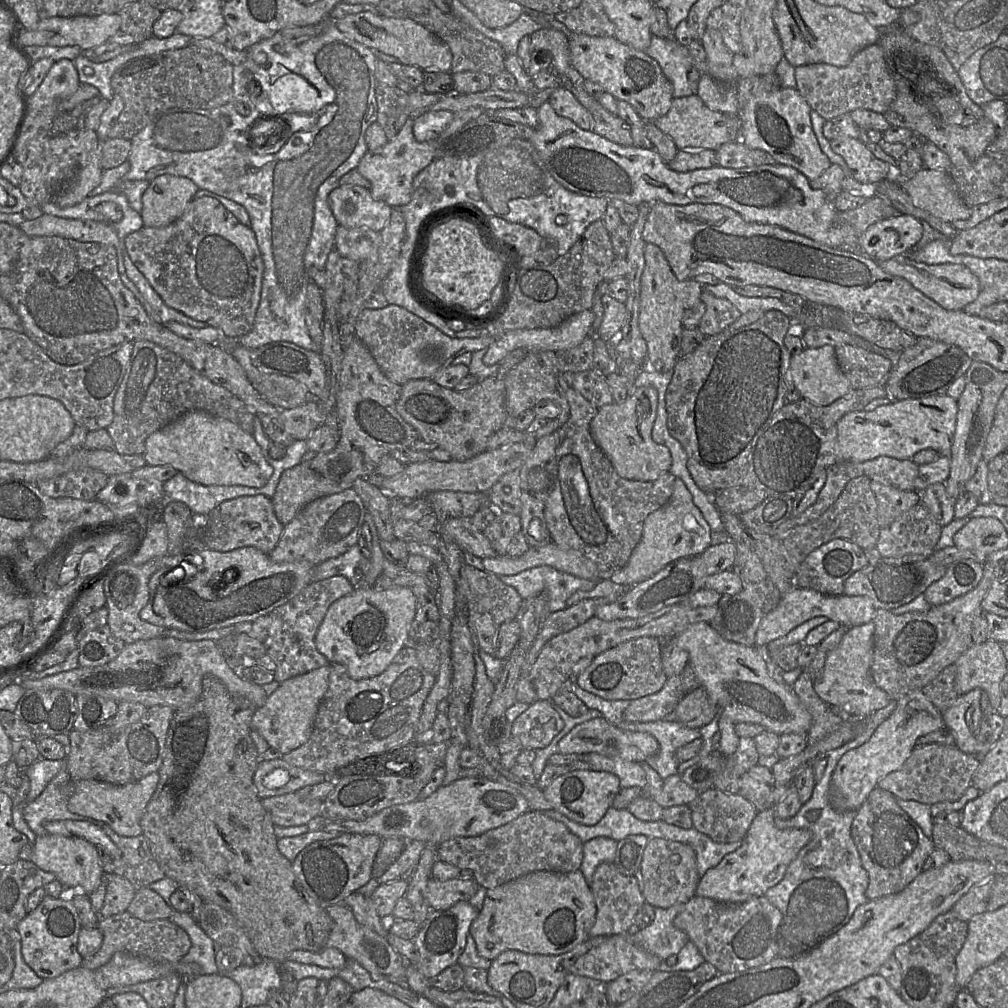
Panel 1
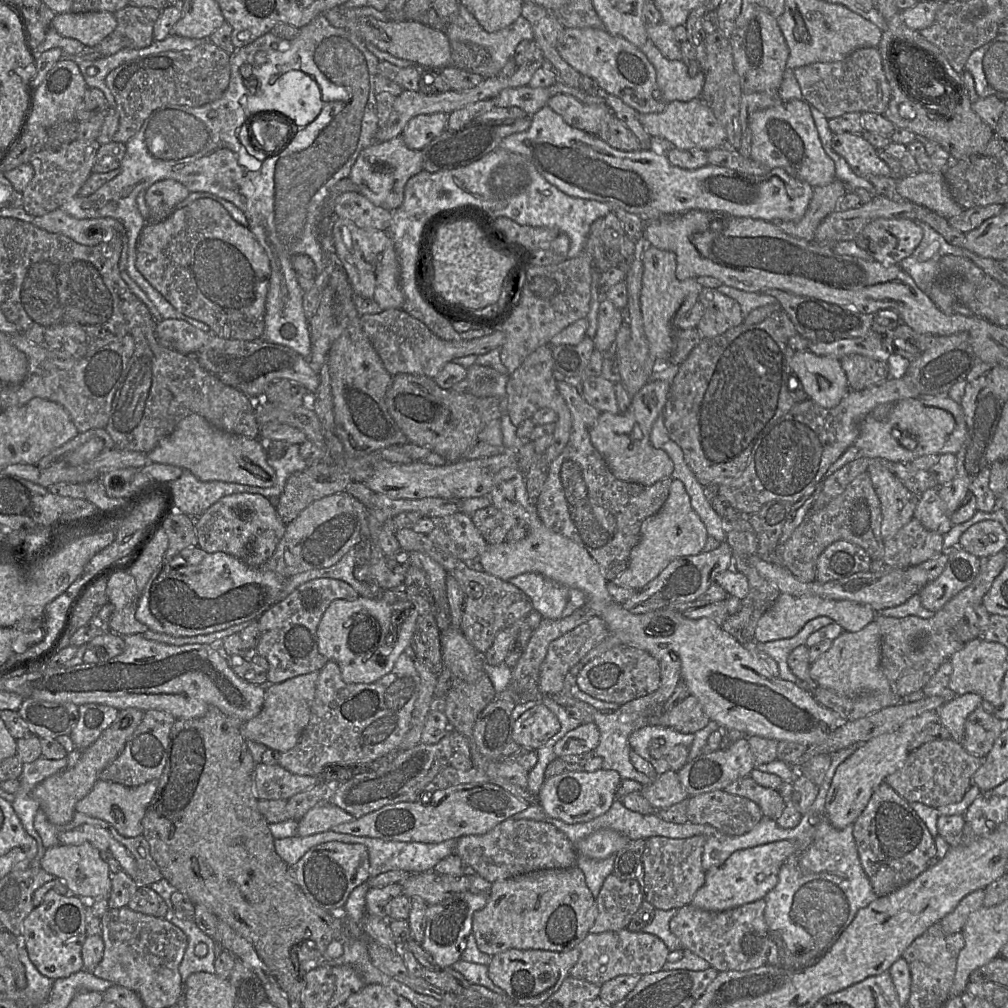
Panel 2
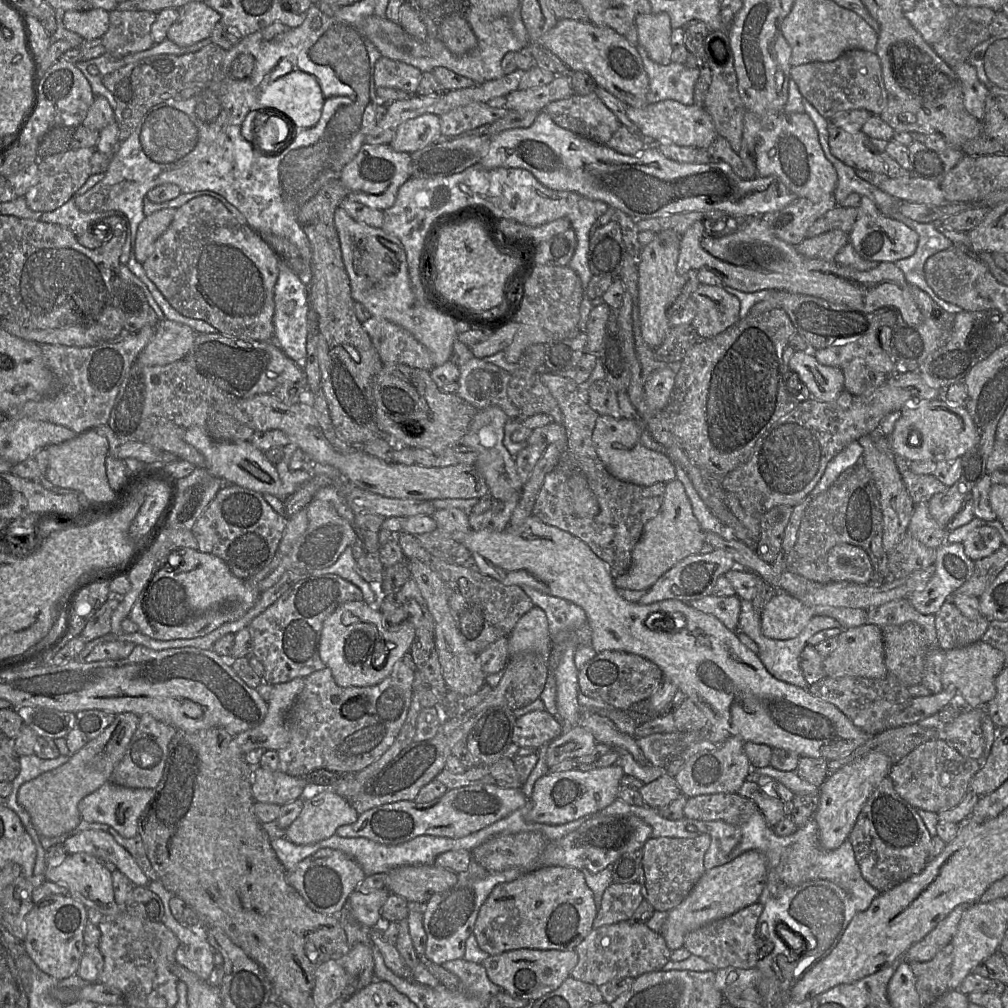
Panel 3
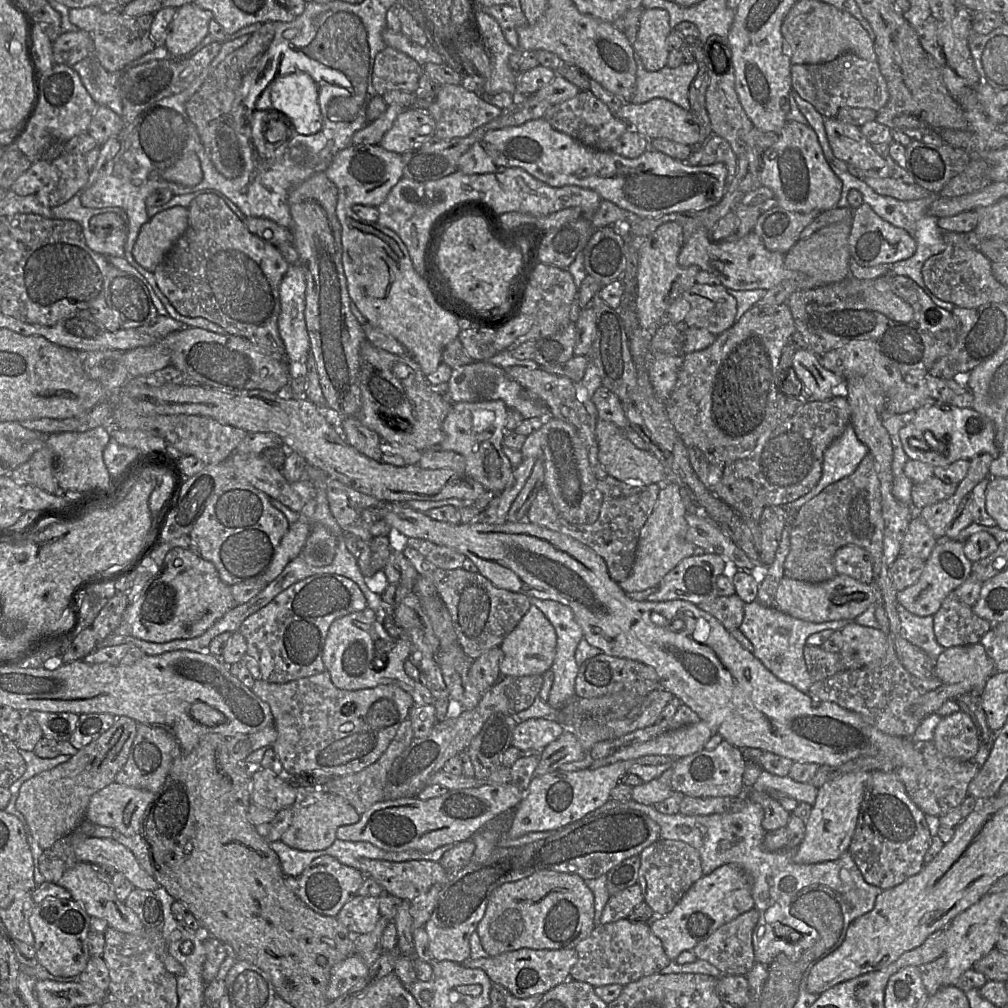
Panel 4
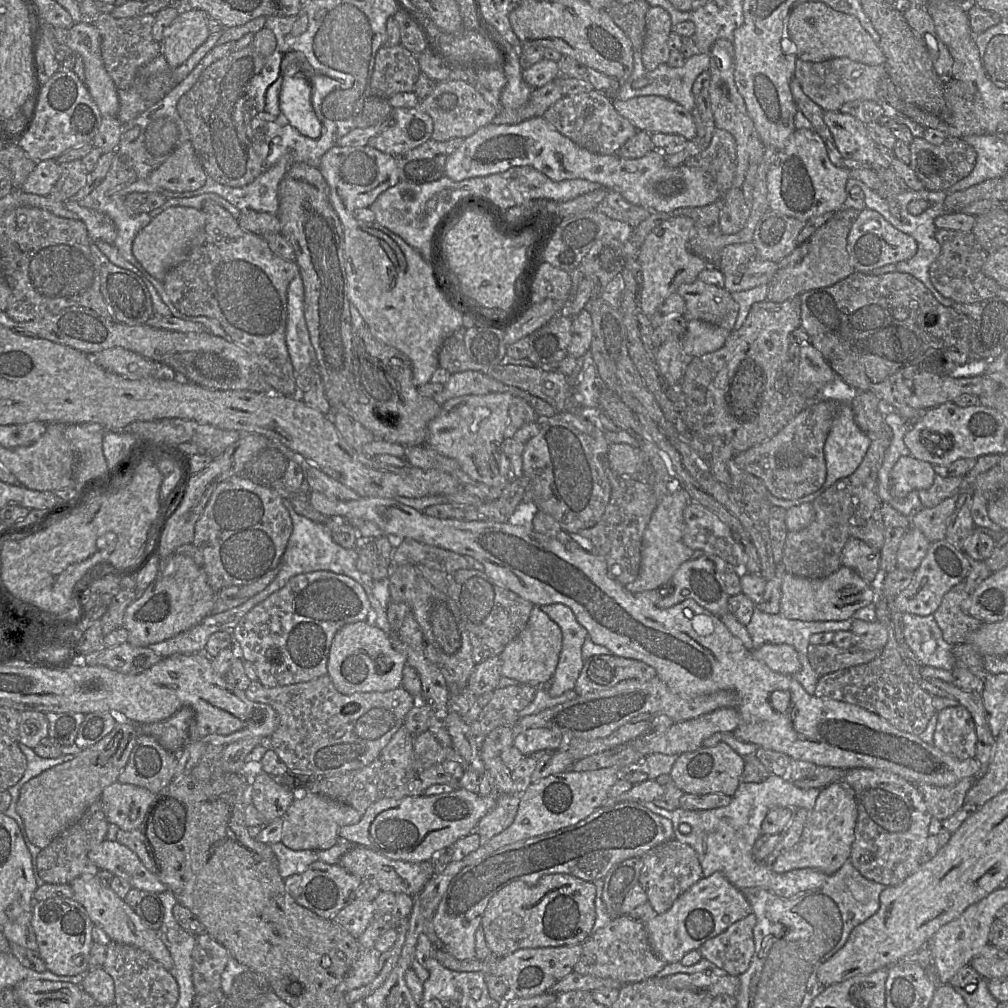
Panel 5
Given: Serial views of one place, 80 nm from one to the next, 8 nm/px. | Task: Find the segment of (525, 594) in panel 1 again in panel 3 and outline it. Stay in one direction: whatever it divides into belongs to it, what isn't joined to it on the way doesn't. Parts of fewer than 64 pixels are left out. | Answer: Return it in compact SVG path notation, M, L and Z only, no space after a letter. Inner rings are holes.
M529 586L521 588L529 596L534 606L545 612L553 643L564 640L570 632L587 623L586 613L580 606Z

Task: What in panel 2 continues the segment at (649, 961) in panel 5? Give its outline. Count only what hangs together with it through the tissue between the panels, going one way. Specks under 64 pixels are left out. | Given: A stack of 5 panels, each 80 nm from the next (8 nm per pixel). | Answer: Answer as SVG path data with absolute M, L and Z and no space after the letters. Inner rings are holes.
M627 927L616 931L588 933L576 947L580 956L569 975L596 985L621 975L645 975L661 971L670 953L657 936L643 931L633 932Z

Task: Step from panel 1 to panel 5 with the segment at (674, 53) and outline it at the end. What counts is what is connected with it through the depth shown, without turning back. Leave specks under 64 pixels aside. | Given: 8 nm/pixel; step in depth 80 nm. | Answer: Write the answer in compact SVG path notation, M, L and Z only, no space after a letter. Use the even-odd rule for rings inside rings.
M634 51L633 54L633 71L625 83L620 83L617 93L613 99L629 100L638 96L663 96L672 101L677 102L687 111L691 112L694 107L694 98L692 94L692 86L697 76L709 68L709 55L707 53L698 53L685 60L682 66L677 68L669 67L667 64L660 64L654 70L648 71L644 68L642 62L641 51ZM639 78L646 78L649 83L642 87L635 89L631 83Z

